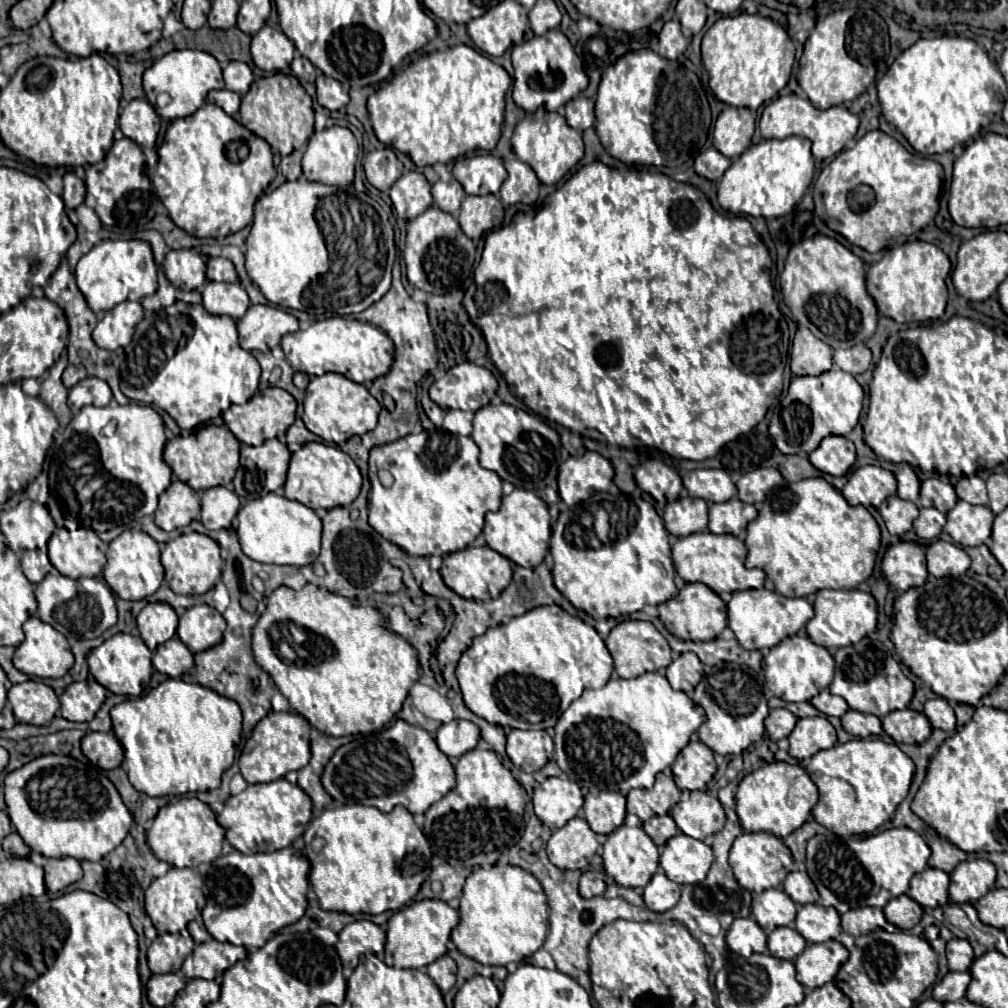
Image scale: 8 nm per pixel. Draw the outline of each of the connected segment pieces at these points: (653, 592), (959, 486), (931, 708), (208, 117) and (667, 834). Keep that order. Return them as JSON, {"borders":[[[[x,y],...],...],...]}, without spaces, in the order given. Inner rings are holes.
{"borders":[[[[627,496],[625,502],[629,506],[629,514],[635,514],[635,516],[639,514],[643,518],[639,518],[639,524],[633,522],[633,528],[629,528],[633,542],[617,540],[617,552],[579,548],[575,542],[567,540],[565,528],[561,528],[559,524],[553,526],[549,542],[549,552],[553,558],[551,570],[553,584],[575,608],[585,610],[595,620],[605,616],[619,618],[621,614],[633,614],[641,610],[645,604],[661,604],[677,594],[677,588],[673,582],[675,568],[671,558],[669,534],[663,526],[663,520],[655,512],[655,508],[641,498]],[[643,520],[645,520],[645,526],[643,526]],[[633,550],[643,558],[643,564],[647,566],[637,564],[637,556]]],[[[977,474],[963,476],[957,484],[955,484],[957,496],[969,504],[989,504],[987,498],[987,490],[985,490],[985,482]]],[[[933,698],[925,702],[923,714],[929,718],[933,728],[939,730],[955,730],[955,712],[943,698]]],[[[209,102],[191,116],[175,120],[167,128],[165,140],[158,149],[158,156],[157,165],[150,172],[152,186],[169,210],[173,222],[177,222],[177,226],[197,238],[223,238],[245,228],[253,220],[255,200],[277,176],[269,144],[249,132],[239,122],[235,122],[219,106],[213,106]]],[[[665,814],[665,816],[653,816],[653,818],[645,820],[643,828],[645,828],[645,832],[651,836],[651,840],[659,848],[663,848],[663,844],[677,834],[677,826],[675,826],[675,822],[673,822],[673,818],[669,814]]]]}

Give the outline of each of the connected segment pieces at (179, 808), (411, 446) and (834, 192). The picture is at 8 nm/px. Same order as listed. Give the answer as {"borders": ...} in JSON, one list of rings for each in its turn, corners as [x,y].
{"borders":[[[[181,798],[175,804],[163,806],[147,830],[147,844],[153,854],[175,868],[197,868],[201,862],[213,862],[221,854],[223,840],[225,830],[211,808],[197,798]]],[[[423,430],[423,432],[419,432],[419,434],[407,434],[407,436],[399,438],[399,440],[395,440],[395,442],[389,442],[389,444],[383,444],[383,446],[377,446],[377,448],[379,448],[379,450],[373,452],[375,458],[373,458],[371,462],[373,462],[377,468],[383,468],[383,466],[385,466],[385,468],[393,474],[395,482],[393,482],[391,488],[385,488],[385,490],[371,490],[371,492],[369,492],[369,524],[371,524],[383,538],[387,538],[389,542],[401,546],[407,554],[413,554],[413,556],[439,554],[439,556],[443,556],[443,554],[451,554],[451,552],[457,552],[457,550],[463,550],[463,548],[471,546],[473,540],[475,540],[475,538],[481,534],[481,530],[483,530],[485,512],[497,510],[497,508],[501,506],[501,498],[503,498],[503,494],[501,494],[501,478],[499,478],[495,472],[491,472],[491,470],[481,468],[481,464],[479,464],[479,448],[477,448],[477,444],[475,444],[469,436],[455,436],[455,434],[445,432],[445,430],[431,430],[431,432],[425,432],[425,430]]],[[[881,130],[867,132],[851,148],[845,148],[817,178],[813,200],[815,214],[835,232],[845,236],[851,244],[861,246],[867,252],[879,252],[893,246],[899,236],[911,236],[923,230],[939,212],[939,192],[941,192],[943,168],[939,162],[907,152],[895,138]]]]}

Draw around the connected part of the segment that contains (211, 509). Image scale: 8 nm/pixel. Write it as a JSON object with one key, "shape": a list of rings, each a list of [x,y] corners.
{"shape":[[[215,486],[203,492],[201,496],[201,524],[207,530],[221,530],[233,524],[233,518],[239,512],[239,498],[235,492]]]}

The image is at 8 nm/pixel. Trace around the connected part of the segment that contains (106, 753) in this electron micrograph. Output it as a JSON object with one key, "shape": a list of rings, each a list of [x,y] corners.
{"shape":[[[87,732],[81,740],[81,750],[103,770],[117,768],[123,762],[123,748],[113,732]]]}

